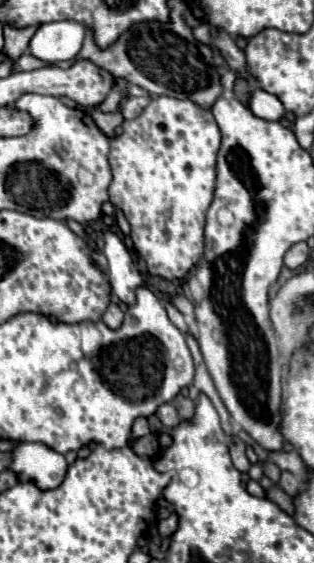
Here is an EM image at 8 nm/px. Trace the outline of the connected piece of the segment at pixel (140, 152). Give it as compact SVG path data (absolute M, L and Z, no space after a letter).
M157 96L133 120L123 122L123 134L111 138L109 164L113 180L109 186L111 204L121 208L131 224L135 250L147 264L149 274L167 280L183 280L185 274L201 260L205 210L213 200L215 186L215 156L221 144L219 126L211 114L189 100Z

